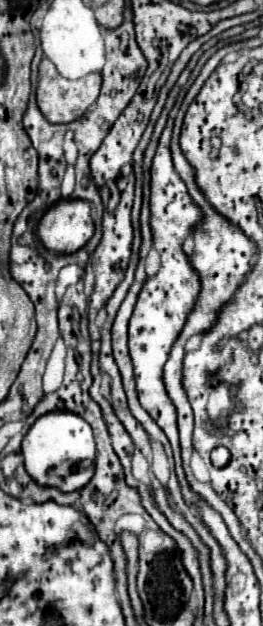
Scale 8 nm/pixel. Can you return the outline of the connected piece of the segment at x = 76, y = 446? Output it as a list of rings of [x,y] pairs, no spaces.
[[[52,411],[34,421],[22,441],[22,455],[28,475],[40,485],[52,485],[62,491],[82,489],[94,475],[96,445],[92,427],[76,413]]]

